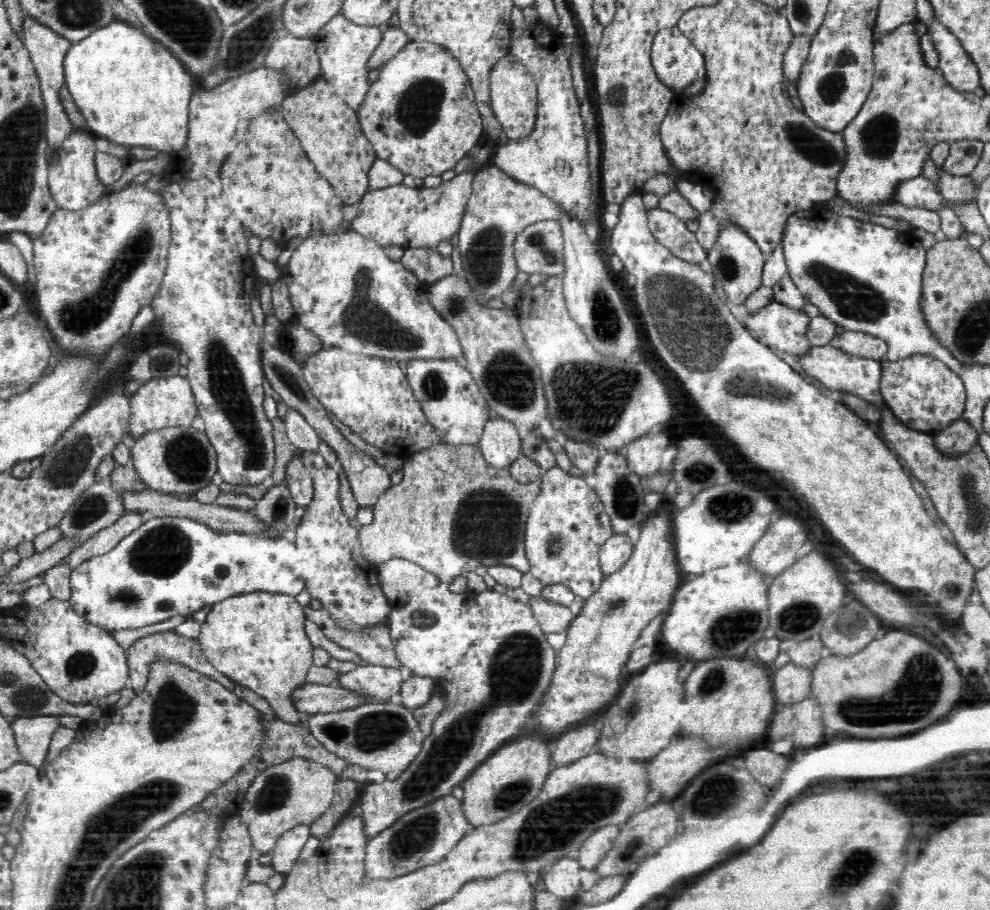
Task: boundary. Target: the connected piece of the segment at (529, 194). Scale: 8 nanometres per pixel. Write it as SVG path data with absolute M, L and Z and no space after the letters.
M494 164L483 166L477 169L474 184L472 184L472 194L467 202L467 208L458 230L458 250L460 250L461 261L465 278L472 284L472 291L476 295L488 300L494 296L501 296L508 290L519 272L514 256L515 238L524 232L528 226L535 225L536 222L548 220L560 220L562 209L559 202L550 198L547 194L540 192L535 187L516 181L509 177Z

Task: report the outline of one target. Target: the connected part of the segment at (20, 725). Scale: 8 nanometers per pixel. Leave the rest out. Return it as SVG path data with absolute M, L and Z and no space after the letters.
M35 716L11 719L11 727L22 762L37 769L47 764L47 752L52 735L61 727L58 717Z

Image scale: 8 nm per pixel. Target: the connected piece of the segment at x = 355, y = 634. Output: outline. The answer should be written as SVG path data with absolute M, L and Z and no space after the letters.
M304 608L305 616L321 628L328 641L358 654L370 665L380 665L398 669L401 662L395 654L395 642L392 639L389 622L381 623L368 631L344 631L332 615L324 608Z

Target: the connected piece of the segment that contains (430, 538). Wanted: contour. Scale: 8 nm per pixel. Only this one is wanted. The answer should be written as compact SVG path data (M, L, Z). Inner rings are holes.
M444 443L438 446L438 448L421 450L404 460L402 466L402 480L398 484L390 485L371 506L373 512L372 523L362 525L359 529L359 541L362 554L367 561L377 566L388 562L391 558L406 558L419 564L434 576L437 576L440 583L448 585L454 578L462 576L462 572L472 572L475 568L478 568L478 566L486 566L486 568L488 568L492 565L508 565L517 568L520 572L529 572L530 563L525 553L525 526L532 501L539 496L540 491L541 479L536 479L534 482L529 482L528 484L520 484L510 474L508 468L490 466L483 459L483 454L477 444L456 446Z

